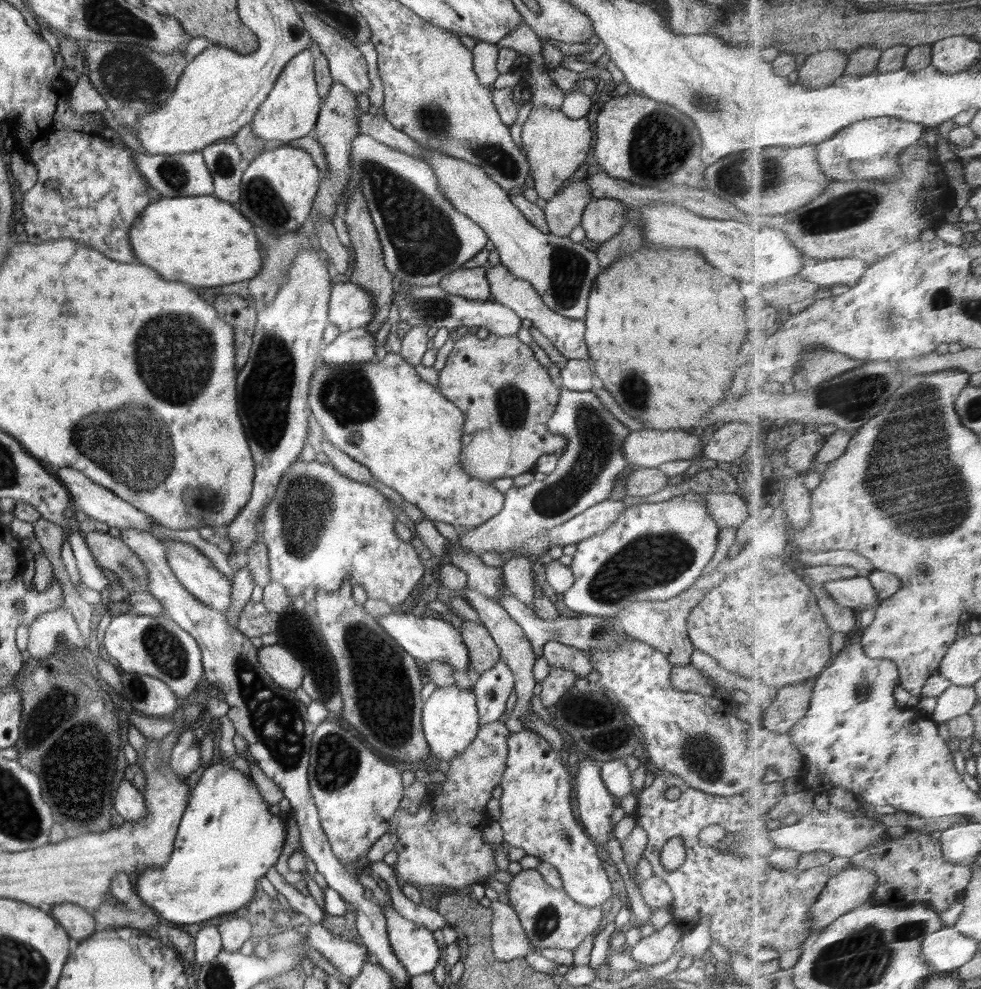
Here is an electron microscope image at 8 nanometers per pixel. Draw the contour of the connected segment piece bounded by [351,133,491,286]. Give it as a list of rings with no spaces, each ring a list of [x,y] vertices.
[[[360,133],[351,144],[351,170],[359,177],[368,212],[382,245],[385,268],[397,281],[418,286],[438,285],[444,275],[461,269],[464,263],[491,246],[484,230],[468,216],[456,211],[440,193],[432,167],[422,158],[394,150],[391,146]]]

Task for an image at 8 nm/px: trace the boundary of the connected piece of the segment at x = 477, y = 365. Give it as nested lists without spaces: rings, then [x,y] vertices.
[[[467,332],[454,343],[444,368],[439,371],[439,387],[441,393],[463,412],[460,465],[472,478],[483,481],[514,478],[530,472],[542,454],[559,457],[564,452],[567,438],[550,433],[547,425],[558,406],[560,389],[552,382],[547,368],[538,363],[530,346],[517,336],[500,337],[490,333],[485,340],[480,340]]]

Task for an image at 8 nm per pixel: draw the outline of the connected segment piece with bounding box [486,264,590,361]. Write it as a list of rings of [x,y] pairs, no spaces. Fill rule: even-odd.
[[[486,264],[486,266],[486,278],[489,282],[492,300],[512,309],[521,319],[530,320],[536,330],[550,341],[562,356],[567,359],[590,361],[585,341],[585,323],[582,319],[573,320],[550,310],[529,282],[516,278],[516,276],[508,272],[506,266],[502,266],[502,264],[497,266]]]

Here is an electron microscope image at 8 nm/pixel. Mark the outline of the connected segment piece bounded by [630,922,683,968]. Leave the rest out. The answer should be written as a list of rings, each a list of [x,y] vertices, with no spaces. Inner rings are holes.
[[[670,922],[652,935],[641,937],[632,947],[630,957],[646,968],[662,964],[672,957],[682,937],[681,930]]]

